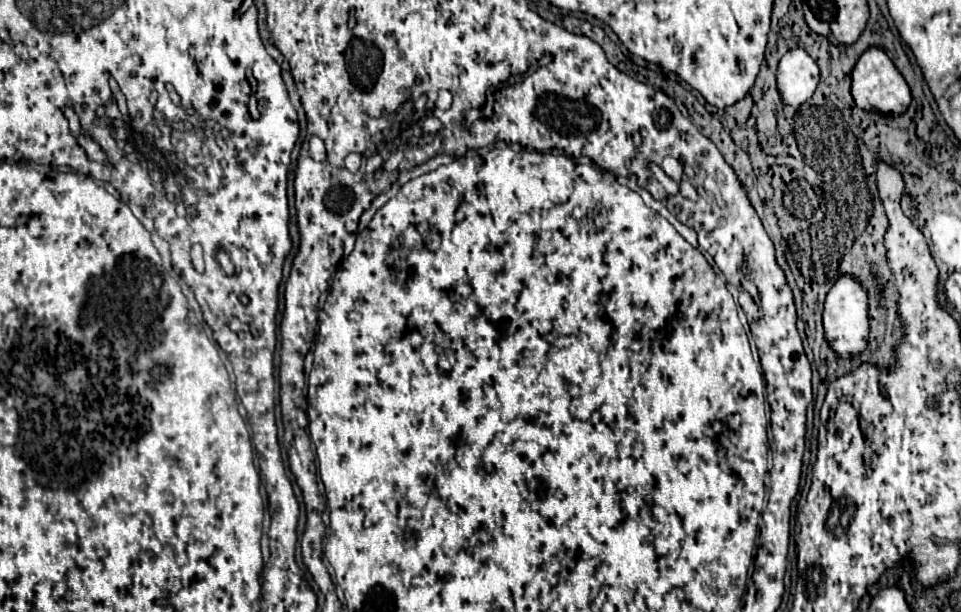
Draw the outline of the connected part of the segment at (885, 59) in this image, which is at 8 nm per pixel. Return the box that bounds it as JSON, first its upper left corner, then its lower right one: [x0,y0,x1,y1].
[852,47,910,115]

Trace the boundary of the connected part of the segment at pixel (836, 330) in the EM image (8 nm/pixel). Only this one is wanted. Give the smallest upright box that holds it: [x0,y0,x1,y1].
[824,275,868,357]

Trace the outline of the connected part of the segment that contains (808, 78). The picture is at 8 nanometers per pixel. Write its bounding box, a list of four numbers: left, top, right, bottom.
[776,47,820,107]

